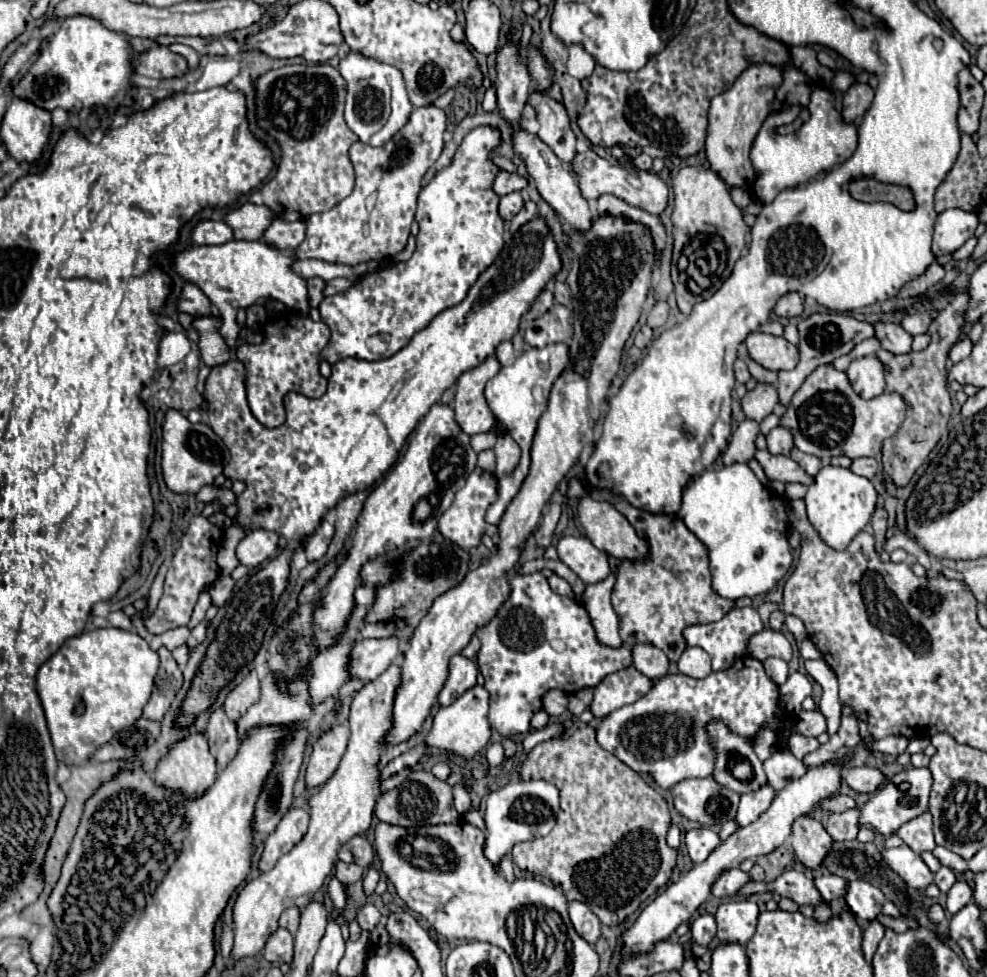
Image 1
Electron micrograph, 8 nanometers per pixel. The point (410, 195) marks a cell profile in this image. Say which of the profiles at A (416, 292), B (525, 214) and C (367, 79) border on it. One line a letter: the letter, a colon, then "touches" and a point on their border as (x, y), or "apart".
A: touches (416, 203)
B: apart
C: touches (365, 142)

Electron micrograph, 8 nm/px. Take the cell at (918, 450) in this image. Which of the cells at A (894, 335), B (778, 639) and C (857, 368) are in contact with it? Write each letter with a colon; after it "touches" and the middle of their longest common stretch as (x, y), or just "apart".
A: touches (903, 354)
B: apart
C: touches (884, 378)

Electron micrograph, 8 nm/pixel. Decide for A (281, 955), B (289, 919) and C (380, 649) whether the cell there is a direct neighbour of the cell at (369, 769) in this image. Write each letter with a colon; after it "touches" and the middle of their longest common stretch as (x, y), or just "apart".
A: touches (267, 939)
B: touches (286, 909)
C: touches (381, 673)

